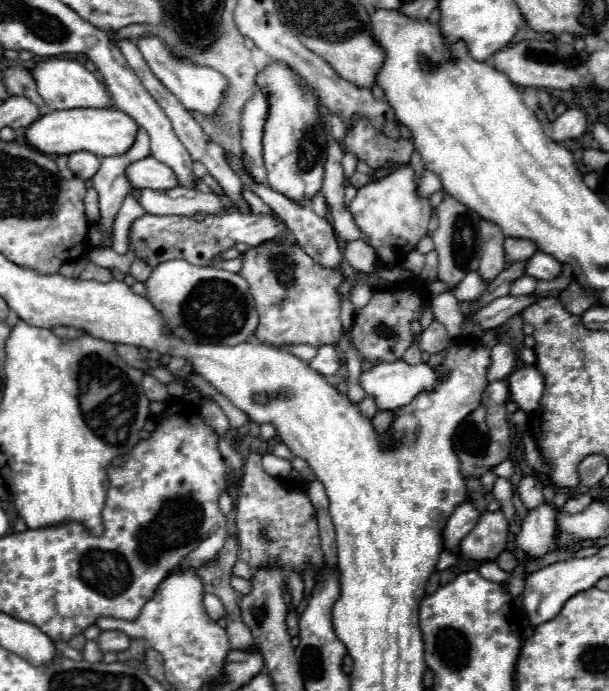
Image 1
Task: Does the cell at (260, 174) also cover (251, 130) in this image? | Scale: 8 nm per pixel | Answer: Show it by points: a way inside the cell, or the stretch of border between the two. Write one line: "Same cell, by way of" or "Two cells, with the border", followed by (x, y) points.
Same cell, by way of (252, 152)

